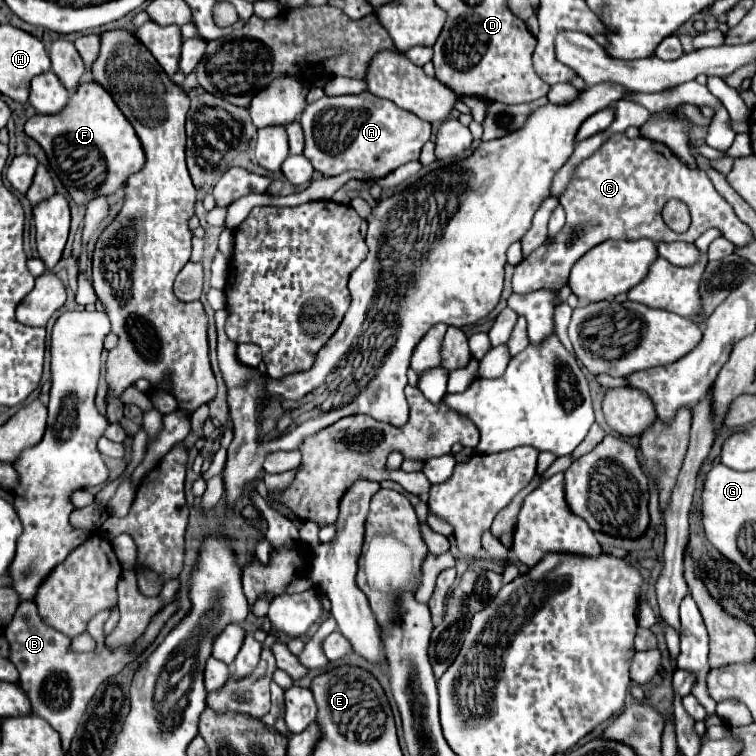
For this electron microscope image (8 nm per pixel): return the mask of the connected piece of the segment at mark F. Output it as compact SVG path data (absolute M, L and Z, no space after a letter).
M95 81L81 83L63 111L31 117L25 123L25 133L45 149L51 169L79 205L89 203L93 197L115 193L123 187L125 179L141 171L145 163L143 147L131 123L119 111L111 95Z

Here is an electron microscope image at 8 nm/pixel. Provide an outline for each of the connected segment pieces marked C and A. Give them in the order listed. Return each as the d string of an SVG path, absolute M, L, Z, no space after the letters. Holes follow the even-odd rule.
M615 133L611 135L591 157L583 159L577 167L575 173L567 185L567 189L559 195L559 203L563 205L565 213L567 213L567 223L563 225L563 229L553 237L547 239L541 247L537 247L529 257L525 257L513 273L513 291L519 293L531 293L537 289L551 289L551 291L559 291L567 279L569 279L569 271L575 265L575 261L585 255L589 249L593 249L595 245L607 241L607 239L651 239L655 243L659 241L687 241L687 243L695 243L697 237L701 237L707 229L719 229L721 237L729 239L733 245L747 245L753 235L751 229L733 213L733 207L717 193L717 189L713 187L709 175L703 169L691 169L687 167L683 161L679 161L669 147L665 147L663 143L645 139L645 137L635 137L635 139L627 139L625 133ZM667 199L681 199L689 205L691 209L691 227L687 233L673 233L661 217L661 209L665 205Z
M371 93L343 97L325 95L303 109L299 123L305 131L303 155L317 171L329 177L341 175L349 169L361 169L365 173L385 177L397 167L417 161L421 147L431 137L431 123Z

